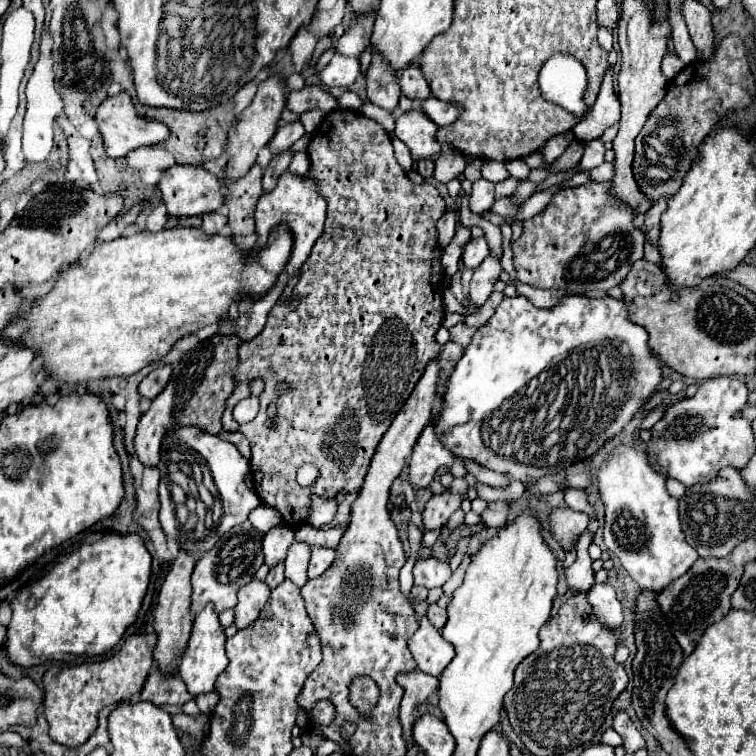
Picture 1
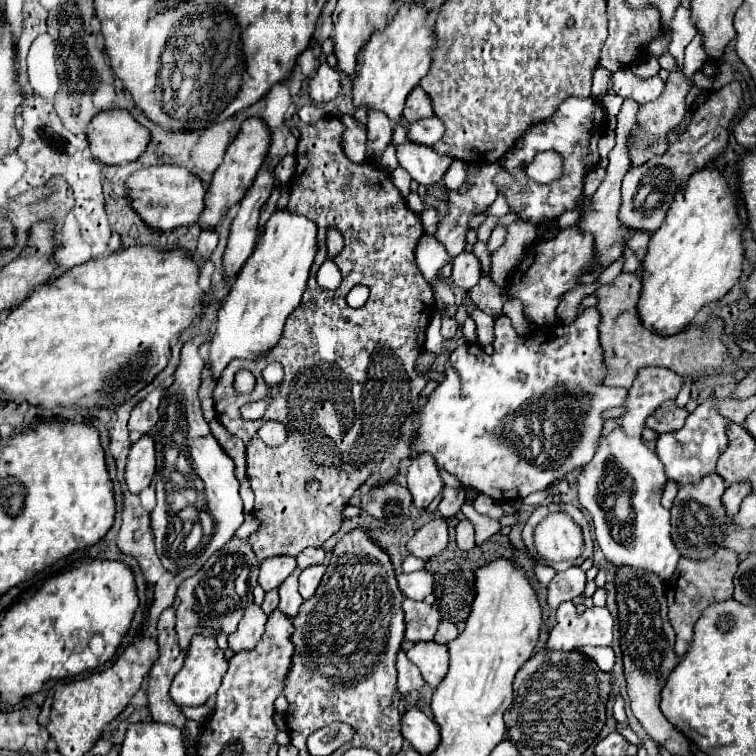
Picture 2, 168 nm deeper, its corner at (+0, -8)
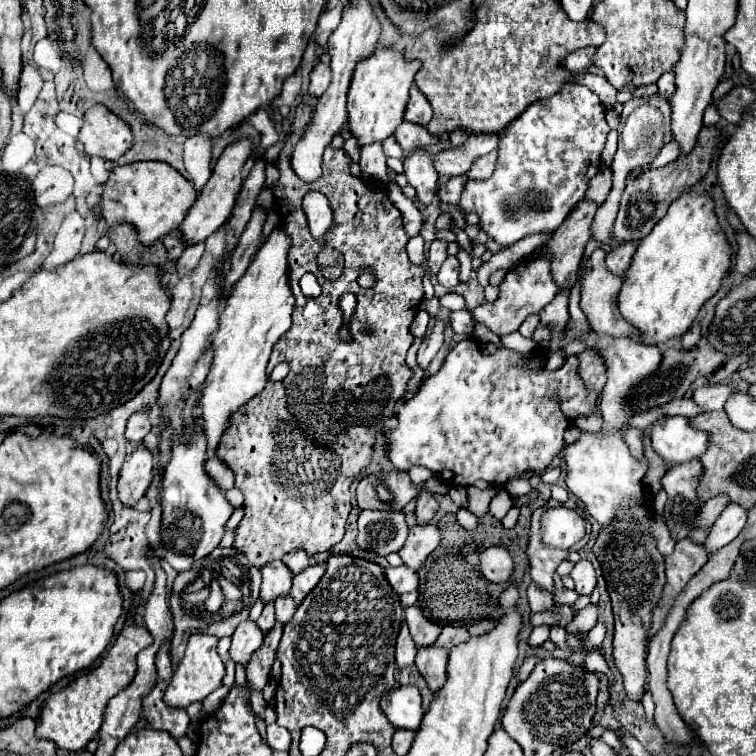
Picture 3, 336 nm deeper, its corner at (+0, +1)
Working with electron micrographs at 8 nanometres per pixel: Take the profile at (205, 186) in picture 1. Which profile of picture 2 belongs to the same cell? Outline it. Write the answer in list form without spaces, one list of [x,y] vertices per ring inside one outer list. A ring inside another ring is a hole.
[[[156,166],[136,170],[126,178],[126,188],[134,212],[150,230],[156,232],[172,232],[180,226],[192,226],[198,222],[204,210],[206,190],[202,182],[194,174],[182,170],[180,166]]]

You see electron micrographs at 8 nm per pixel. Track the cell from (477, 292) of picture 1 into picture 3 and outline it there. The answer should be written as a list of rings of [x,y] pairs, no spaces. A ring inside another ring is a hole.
[[[436,317],[436,323],[434,323],[432,331],[422,339],[422,345],[418,349],[418,365],[420,365],[420,369],[426,371],[428,363],[432,361],[432,357],[442,347],[442,343],[444,343],[444,329],[446,329],[444,321],[440,317]]]

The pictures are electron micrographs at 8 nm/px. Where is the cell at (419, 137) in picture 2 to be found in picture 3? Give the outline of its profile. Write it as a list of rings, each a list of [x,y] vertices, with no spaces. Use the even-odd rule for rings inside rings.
[[[402,121],[402,125],[396,129],[394,137],[404,151],[414,151],[414,149],[424,147],[424,145],[440,143],[440,139],[434,137],[426,127],[414,125],[414,123],[408,123],[408,121]]]

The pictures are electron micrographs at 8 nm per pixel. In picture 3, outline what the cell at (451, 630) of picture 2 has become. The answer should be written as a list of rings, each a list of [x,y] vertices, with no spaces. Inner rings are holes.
[[[444,625],[444,627],[442,627],[442,633],[440,633],[438,641],[436,641],[436,645],[442,645],[442,647],[450,649],[450,647],[466,641],[468,637],[470,637],[470,635],[468,635],[466,627],[462,627],[462,625]]]

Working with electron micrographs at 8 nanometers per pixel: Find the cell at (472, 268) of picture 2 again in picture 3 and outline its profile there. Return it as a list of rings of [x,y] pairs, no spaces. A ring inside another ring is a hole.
[[[448,257],[444,263],[442,263],[442,267],[440,267],[440,271],[438,271],[438,281],[444,285],[444,287],[448,287],[448,289],[452,289],[452,287],[456,287],[458,285],[458,273],[460,273],[460,263],[458,263],[458,259],[456,257]]]

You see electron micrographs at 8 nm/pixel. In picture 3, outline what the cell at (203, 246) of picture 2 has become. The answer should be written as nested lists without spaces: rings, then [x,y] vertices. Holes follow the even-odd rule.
[[[194,243],[194,247],[188,247],[178,259],[178,273],[180,275],[190,273],[198,265],[202,253],[204,253],[204,243]]]

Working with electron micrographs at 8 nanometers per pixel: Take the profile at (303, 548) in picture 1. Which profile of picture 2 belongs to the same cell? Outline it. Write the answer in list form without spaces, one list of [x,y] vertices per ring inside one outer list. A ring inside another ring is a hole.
[[[300,568],[278,588],[278,592],[280,592],[278,610],[280,610],[282,614],[286,614],[288,618],[294,618],[294,616],[298,614],[300,604],[304,602],[302,596],[298,594],[298,572],[300,572]]]

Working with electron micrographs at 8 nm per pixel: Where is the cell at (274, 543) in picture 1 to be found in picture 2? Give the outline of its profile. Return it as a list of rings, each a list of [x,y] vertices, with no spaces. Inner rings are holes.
[[[268,558],[260,564],[260,586],[268,590],[280,588],[280,584],[294,572],[296,560],[294,558]]]

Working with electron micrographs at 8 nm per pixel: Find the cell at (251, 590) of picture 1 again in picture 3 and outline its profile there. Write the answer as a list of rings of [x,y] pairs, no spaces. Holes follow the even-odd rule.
[[[242,621],[234,635],[232,635],[232,647],[230,647],[230,657],[236,663],[246,665],[246,661],[250,659],[250,655],[262,645],[264,641],[264,633],[258,629],[258,625],[254,621]]]

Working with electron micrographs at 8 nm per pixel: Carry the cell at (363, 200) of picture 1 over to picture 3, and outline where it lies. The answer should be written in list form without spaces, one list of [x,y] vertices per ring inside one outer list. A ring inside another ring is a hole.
[[[298,105],[294,113],[294,121],[292,121],[292,137],[284,143],[284,149],[276,161],[276,167],[280,169],[280,181],[276,185],[274,197],[280,209],[282,223],[286,225],[286,231],[292,237],[290,287],[296,297],[296,305],[292,313],[292,329],[282,337],[282,341],[274,345],[270,363],[268,363],[268,375],[280,361],[290,363],[290,373],[282,381],[268,379],[266,387],[262,389],[262,393],[258,393],[258,397],[252,397],[246,405],[242,405],[242,409],[234,411],[234,415],[230,417],[230,425],[226,433],[222,435],[222,441],[218,447],[220,459],[230,469],[234,469],[236,487],[244,493],[244,519],[240,521],[236,529],[238,537],[234,541],[234,547],[246,553],[250,563],[258,569],[264,567],[268,561],[282,559],[292,549],[304,549],[308,551],[308,555],[328,551],[344,537],[344,527],[350,515],[350,485],[370,465],[372,455],[374,455],[376,435],[380,433],[380,429],[388,431],[388,421],[396,421],[396,407],[404,405],[406,401],[408,381],[412,379],[412,371],[406,365],[404,357],[406,357],[408,347],[414,341],[414,335],[410,333],[410,323],[424,297],[424,291],[422,291],[424,267],[410,263],[408,253],[406,253],[406,243],[410,237],[404,231],[402,213],[394,207],[384,187],[380,187],[376,181],[370,183],[370,181],[362,181],[360,177],[352,177],[348,169],[350,157],[346,155],[344,149],[326,147],[324,165],[322,165],[324,173],[314,183],[300,181],[294,169],[290,169],[290,159],[286,153],[290,153],[298,140],[304,137],[308,121],[312,121],[312,107]],[[310,189],[316,189],[328,197],[334,211],[334,225],[336,225],[334,235],[344,233],[344,241],[338,241],[338,243],[342,243],[340,249],[342,249],[346,265],[344,265],[344,273],[336,281],[328,281],[318,269],[316,257],[326,247],[326,241],[314,241],[306,223],[302,197]],[[362,267],[368,267],[374,273],[376,281],[370,289],[362,289],[358,285]],[[308,271],[314,273],[320,281],[322,293],[318,297],[304,297],[300,291],[298,281]],[[344,291],[354,293],[358,299],[356,311],[350,319],[350,331],[354,337],[352,343],[342,343],[338,337],[338,329],[342,325],[340,297]],[[330,389],[334,389],[336,407],[320,407],[320,405],[330,405]]]

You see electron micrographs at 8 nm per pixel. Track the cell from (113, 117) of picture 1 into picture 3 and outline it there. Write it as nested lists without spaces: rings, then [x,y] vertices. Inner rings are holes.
[[[94,105],[86,111],[78,139],[88,155],[104,157],[108,161],[116,161],[130,149],[130,145],[134,145],[130,125],[106,105]]]

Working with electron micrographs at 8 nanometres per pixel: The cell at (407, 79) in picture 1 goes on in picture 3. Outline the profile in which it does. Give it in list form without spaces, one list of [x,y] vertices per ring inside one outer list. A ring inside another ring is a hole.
[[[416,85],[410,89],[410,101],[406,105],[404,119],[418,123],[418,125],[428,125],[428,121],[432,119],[432,107],[430,107],[428,99],[424,97],[424,93]]]

